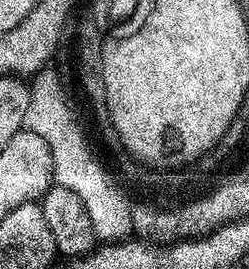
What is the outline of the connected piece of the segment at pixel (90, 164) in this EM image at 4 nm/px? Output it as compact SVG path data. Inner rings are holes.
M50 66L42 68L41 71L34 73L29 81L30 97L28 98L28 114L24 125L25 131L32 134L40 134L40 138L44 138L44 142L48 142L48 150L52 150L54 184L59 184L68 190L74 191L80 198L80 202L84 202L84 206L88 210L88 218L92 218L92 230L96 230L98 240L108 244L116 244L123 240L131 239L134 236L132 214L134 213L135 205L132 200L130 204L125 190L120 185L110 184L110 176L106 173L105 166L96 157L90 156L90 148L86 145L86 136L82 133L82 128L78 125L78 120L74 117L74 112L70 109L69 102L66 101L67 85L52 69L53 67Z

